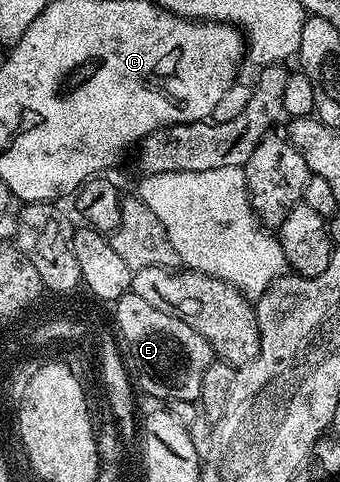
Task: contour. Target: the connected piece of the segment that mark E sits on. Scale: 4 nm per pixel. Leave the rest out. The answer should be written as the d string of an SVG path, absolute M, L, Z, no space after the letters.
M131 290L114 300L113 307L113 331L132 384L139 391L141 389L160 401L176 399L195 403L201 393L205 369L209 369L213 361L213 352L205 337L201 337L197 329L185 325L185 321L181 321L176 315L158 305L149 305L149 301L137 297L137 293Z

